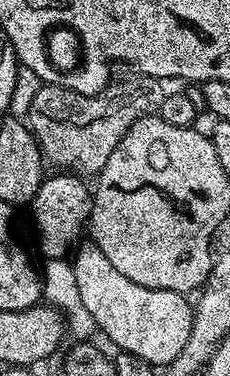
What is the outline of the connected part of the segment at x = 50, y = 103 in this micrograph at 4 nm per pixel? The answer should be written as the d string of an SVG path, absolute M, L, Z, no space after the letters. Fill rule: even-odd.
M138 74L133 77L134 78L126 78L123 82L118 82L118 80L111 81L109 86L106 86L95 94L81 94L80 92L69 90L57 84L44 84L40 88L40 92L36 92L36 97L32 99L32 108L25 116L25 121L28 123L30 130L34 133L34 138L38 142L39 148L42 149L43 159L45 159L47 163L55 162L55 164L58 165L55 167L58 168L73 168L82 176L87 176L86 174L97 176L104 168L104 164L108 164L108 156L112 156L112 152L116 152L116 144L120 144L120 140L124 140L128 128L132 128L132 124L136 124L141 118L153 115L164 97L164 89L162 90L163 83L159 81L159 79L148 76L147 74Z

